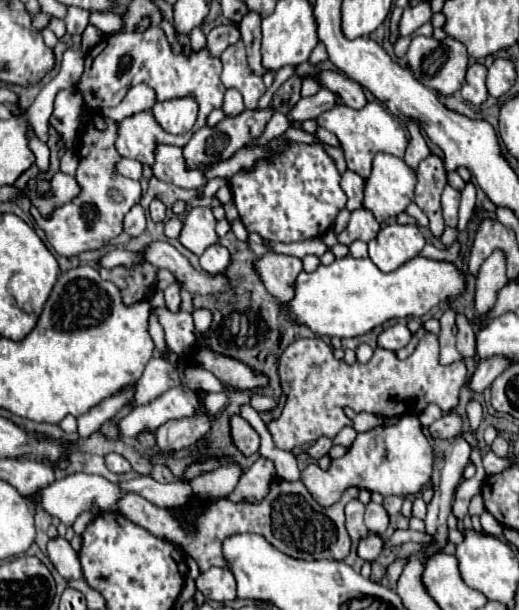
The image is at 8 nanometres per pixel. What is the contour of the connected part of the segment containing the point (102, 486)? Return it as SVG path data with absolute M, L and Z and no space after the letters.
M79 472L79 474L65 476L61 480L55 480L47 488L39 490L39 502L51 516L57 516L65 526L71 526L81 512L91 510L93 506L97 506L99 512L117 512L117 502L125 494L127 492L119 488L119 482L111 482L103 476L91 476L91 474L81 474Z

